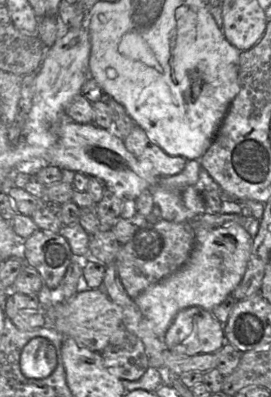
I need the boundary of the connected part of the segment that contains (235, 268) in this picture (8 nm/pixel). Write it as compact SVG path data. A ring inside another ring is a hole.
M240 223L213 229L196 228L194 249L186 264L133 299L154 333L163 340L180 310L195 306L211 312L230 296L245 274L252 243L253 237Z

